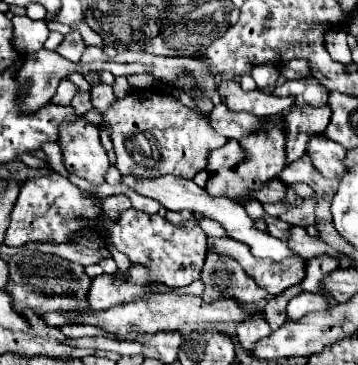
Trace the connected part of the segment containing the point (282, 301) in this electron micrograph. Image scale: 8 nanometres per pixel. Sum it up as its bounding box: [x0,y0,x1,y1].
[265,285,303,331]

